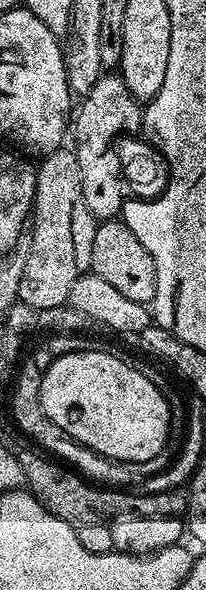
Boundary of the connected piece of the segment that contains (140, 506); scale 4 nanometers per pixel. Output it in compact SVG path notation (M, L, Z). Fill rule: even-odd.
M19 449L17 456L21 471L25 471L26 488L57 519L73 527L89 523L114 523L124 517L178 517L187 511L186 488L163 489L160 493L143 493L138 497L135 491L124 491L119 487L96 487L84 479L74 468L31 449ZM39 452L39 453L34 453ZM45 456L45 457L42 457Z

